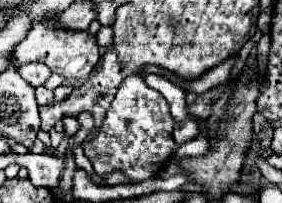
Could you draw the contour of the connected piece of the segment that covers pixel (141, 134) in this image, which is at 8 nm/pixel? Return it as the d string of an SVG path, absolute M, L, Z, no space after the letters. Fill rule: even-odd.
M130 75L118 87L118 93L104 115L102 125L90 141L84 141L84 155L92 161L92 167L98 175L122 171L130 181L144 181L154 175L154 157L164 163L176 151L172 139L174 117L170 115L168 101L148 87L142 75Z

